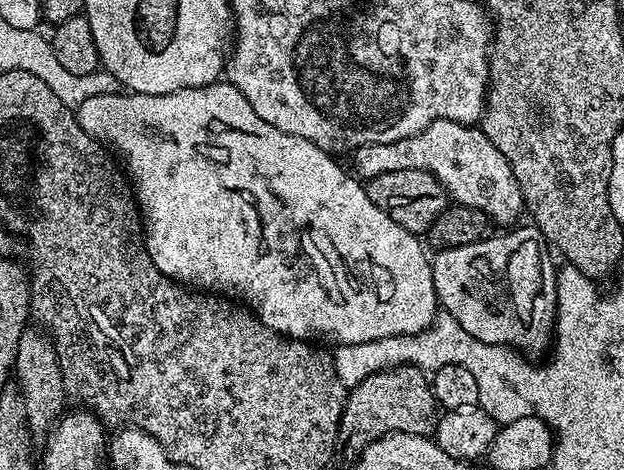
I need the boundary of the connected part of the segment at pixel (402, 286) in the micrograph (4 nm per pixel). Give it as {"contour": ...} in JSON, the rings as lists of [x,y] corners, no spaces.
{"contour":[[[218,81],[209,83],[205,87],[188,87],[187,89],[179,89],[175,93],[163,93],[162,95],[114,93],[112,95],[100,95],[99,97],[87,97],[87,101],[83,101],[83,105],[79,105],[75,108],[75,114],[77,116],[77,124],[79,124],[91,138],[108,148],[108,150],[123,164],[124,170],[127,172],[127,178],[135,192],[137,206],[143,220],[145,248],[151,257],[151,261],[155,261],[155,269],[159,269],[167,278],[175,279],[178,283],[188,285],[193,289],[216,289],[226,296],[236,297],[238,300],[243,301],[244,306],[252,309],[257,318],[260,319],[262,323],[267,324],[272,331],[277,331],[281,335],[288,335],[291,339],[299,339],[302,341],[310,338],[309,331],[314,331],[315,334],[322,335],[325,339],[330,339],[333,345],[342,343],[366,343],[367,341],[375,341],[383,337],[395,337],[396,335],[417,335],[421,331],[426,331],[426,329],[433,324],[434,319],[437,318],[439,314],[439,304],[437,301],[437,294],[435,293],[435,281],[433,280],[433,264],[430,256],[428,254],[425,256],[426,248],[423,246],[423,243],[423,248],[421,248],[421,243],[417,240],[420,238],[418,238],[414,232],[403,229],[403,225],[391,221],[391,217],[387,217],[387,213],[383,213],[383,209],[379,209],[379,205],[375,205],[375,201],[371,201],[371,197],[367,197],[365,183],[362,182],[360,178],[350,174],[348,170],[345,172],[344,169],[337,164],[340,162],[338,162],[334,156],[330,155],[328,151],[311,145],[311,141],[303,141],[303,137],[295,137],[291,133],[283,133],[283,129],[275,129],[275,125],[267,125],[267,121],[263,121],[263,117],[259,117],[259,113],[255,113],[255,109],[251,109],[251,101],[247,101],[247,97],[239,91],[234,83]]]}

